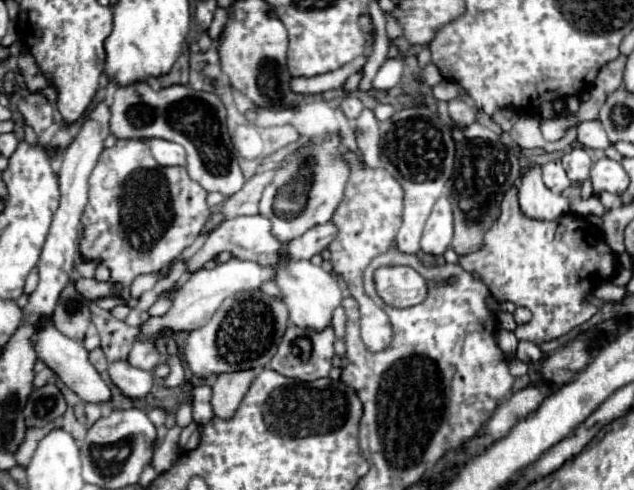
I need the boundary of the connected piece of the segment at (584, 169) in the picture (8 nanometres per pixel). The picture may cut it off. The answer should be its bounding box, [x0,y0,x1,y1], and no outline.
[563,148,591,184]

